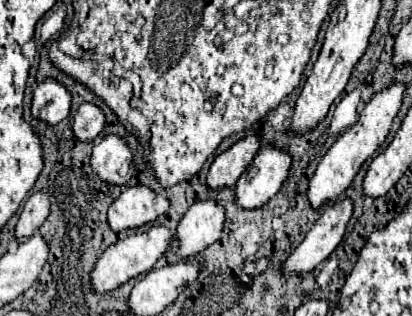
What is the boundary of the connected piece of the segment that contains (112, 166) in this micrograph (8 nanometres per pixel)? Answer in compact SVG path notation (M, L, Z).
M106 135L94 145L90 167L104 183L124 185L134 173L130 147L118 135Z

